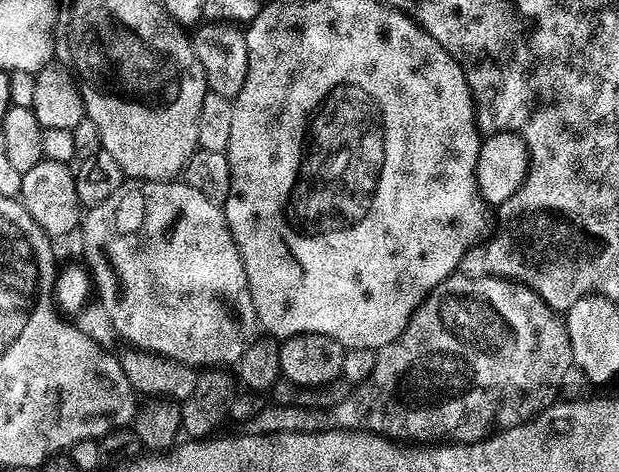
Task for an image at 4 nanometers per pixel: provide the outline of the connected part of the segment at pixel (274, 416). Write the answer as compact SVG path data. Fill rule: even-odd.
M460 271L453 273L439 287L435 287L425 297L425 302L413 312L403 335L390 345L384 345L378 352L375 371L371 371L371 379L362 385L350 388L347 399L331 410L304 409L298 405L266 404L253 418L244 422L243 429L248 436L262 437L268 433L322 433L332 429L357 429L361 433L376 433L379 437L396 439L401 443L468 443L481 441L502 429L510 429L542 413L545 408L558 400L561 392L561 380L567 367L573 364L571 343L565 330L565 322L535 291L525 285L518 285L504 277L471 277Z

